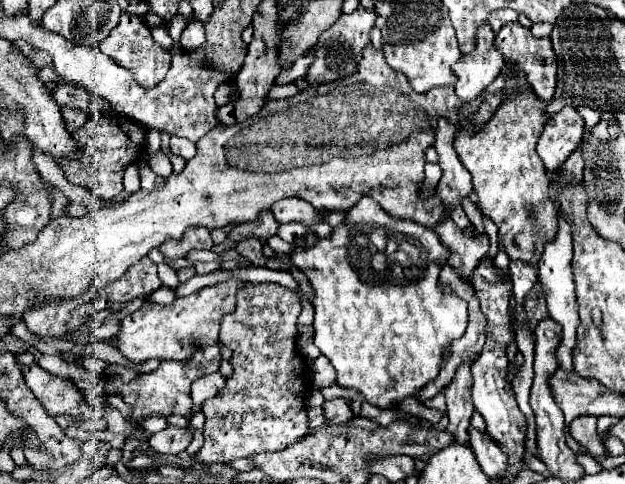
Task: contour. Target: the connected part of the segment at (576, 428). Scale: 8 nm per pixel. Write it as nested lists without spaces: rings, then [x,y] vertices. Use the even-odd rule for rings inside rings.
[[[582,416],[574,418],[570,424],[570,434],[576,442],[580,442],[584,448],[590,450],[592,456],[606,458],[604,444],[598,442],[598,432],[596,432],[596,418],[594,416]]]

